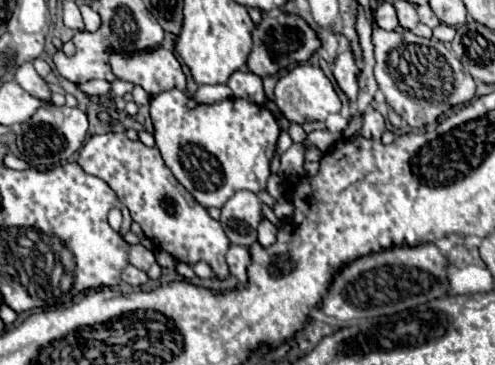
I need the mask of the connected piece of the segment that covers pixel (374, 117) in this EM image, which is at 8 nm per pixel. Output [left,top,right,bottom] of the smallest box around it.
[361,106,385,138]

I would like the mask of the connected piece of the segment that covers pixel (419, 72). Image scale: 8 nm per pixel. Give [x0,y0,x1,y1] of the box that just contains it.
[371,22,475,128]

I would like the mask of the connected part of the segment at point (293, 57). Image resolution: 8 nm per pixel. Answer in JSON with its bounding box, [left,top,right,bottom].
[247,12,319,76]

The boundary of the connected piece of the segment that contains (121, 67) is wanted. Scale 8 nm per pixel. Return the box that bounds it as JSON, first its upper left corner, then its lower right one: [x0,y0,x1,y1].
[111,48,187,96]

